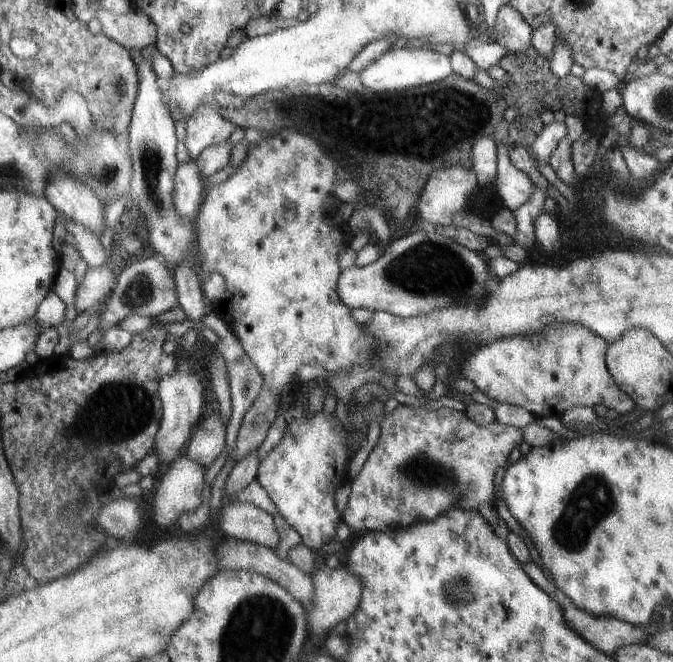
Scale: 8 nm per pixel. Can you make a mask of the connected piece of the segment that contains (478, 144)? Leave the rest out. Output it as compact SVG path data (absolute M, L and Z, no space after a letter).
M490 137L479 138L472 146L472 170L476 172L478 186L492 185L497 175L497 144Z

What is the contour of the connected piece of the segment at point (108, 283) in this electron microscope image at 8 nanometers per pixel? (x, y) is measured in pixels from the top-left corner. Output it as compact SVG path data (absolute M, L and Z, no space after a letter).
M109 262L98 268L88 267L83 281L77 284L75 292L77 314L86 314L94 304L104 303L113 290L115 279Z

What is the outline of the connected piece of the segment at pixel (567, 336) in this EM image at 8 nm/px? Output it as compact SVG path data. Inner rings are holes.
M551 323L538 335L498 339L462 358L458 368L462 376L473 382L489 399L504 405L516 405L531 412L538 419L561 416L574 406L606 406L626 415L634 410L634 401L617 385L606 368L605 357L609 344L582 325Z

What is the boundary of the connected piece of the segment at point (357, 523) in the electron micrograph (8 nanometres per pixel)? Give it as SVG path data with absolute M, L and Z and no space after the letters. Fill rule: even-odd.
M399 405L392 413L384 418L381 423L381 433L377 444L373 447L362 470L354 480L351 480L350 495L346 508L341 512L341 520L350 528L355 537L362 536L364 533L373 533L385 531L386 529L410 527L418 521L432 521L439 514L445 512L446 509L459 508L464 510L478 511L478 506L491 502L494 505L498 496L497 488L494 486L494 474L499 466L503 466L508 460L510 451L515 446L519 446L523 442L521 429L513 426L501 425L494 421L484 427L477 426L465 412L455 411L449 408L441 408L439 410L429 410L425 407L414 407L408 405Z

